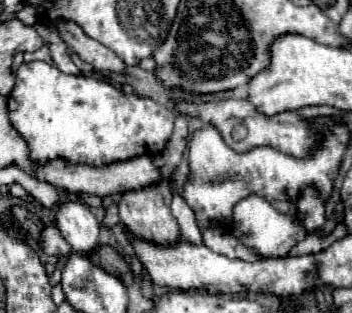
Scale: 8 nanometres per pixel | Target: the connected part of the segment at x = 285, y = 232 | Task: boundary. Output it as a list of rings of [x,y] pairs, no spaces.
[[[249,195],[235,205],[233,223],[229,231],[241,243],[245,243],[247,247],[253,247],[259,255],[265,255],[265,257],[285,257],[287,251],[307,235],[307,231],[299,223],[295,223],[291,217],[283,213],[277,213],[277,209],[261,195]]]

